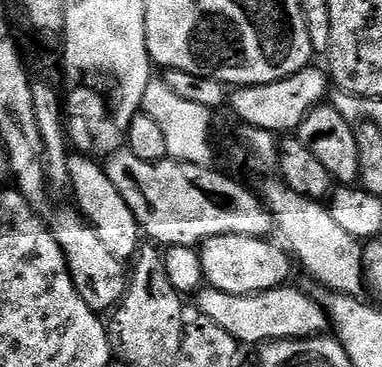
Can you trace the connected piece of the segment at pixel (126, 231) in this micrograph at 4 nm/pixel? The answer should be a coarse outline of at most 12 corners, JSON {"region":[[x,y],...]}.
{"region":[[72,154],[70,190],[113,257],[134,260],[139,222],[104,164]]}

